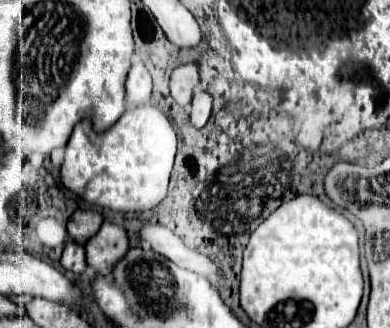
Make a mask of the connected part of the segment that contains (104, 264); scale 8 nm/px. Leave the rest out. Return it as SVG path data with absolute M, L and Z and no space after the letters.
M104 221L100 231L86 243L86 263L94 269L96 275L108 275L126 251L126 231L114 223Z

